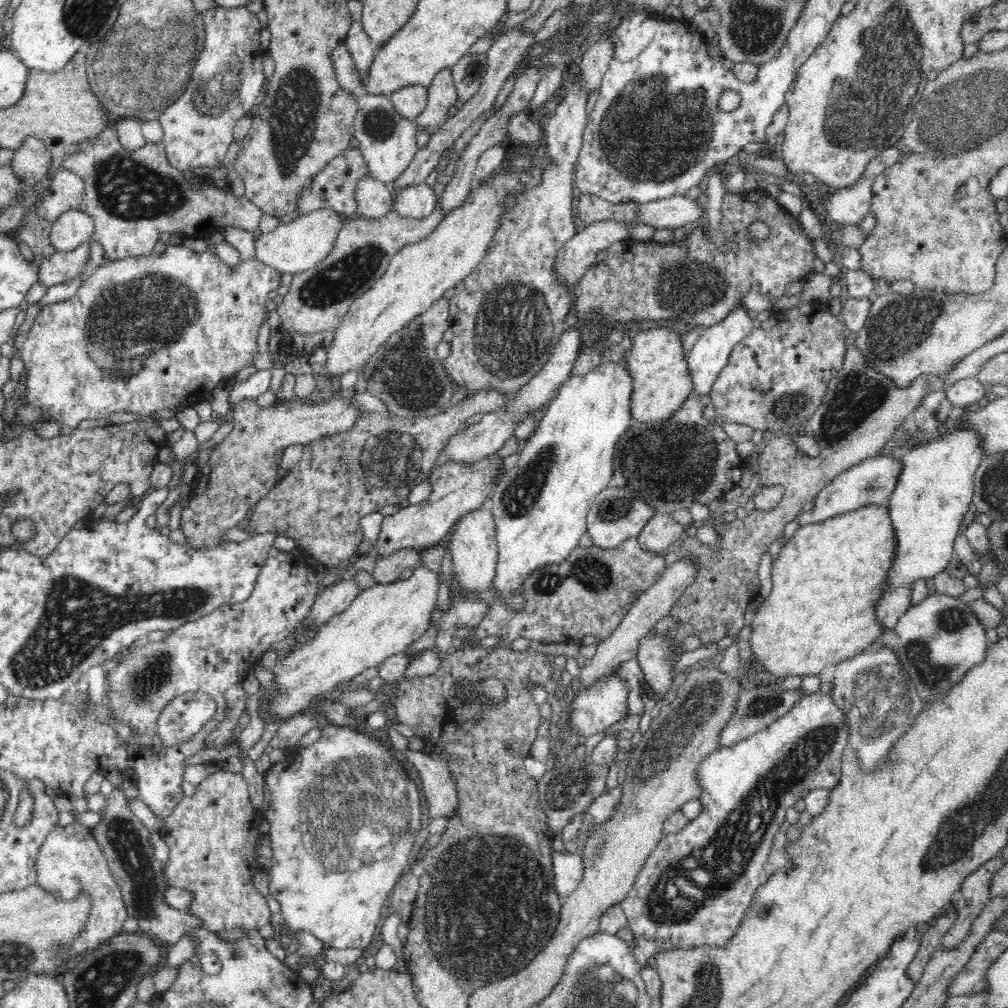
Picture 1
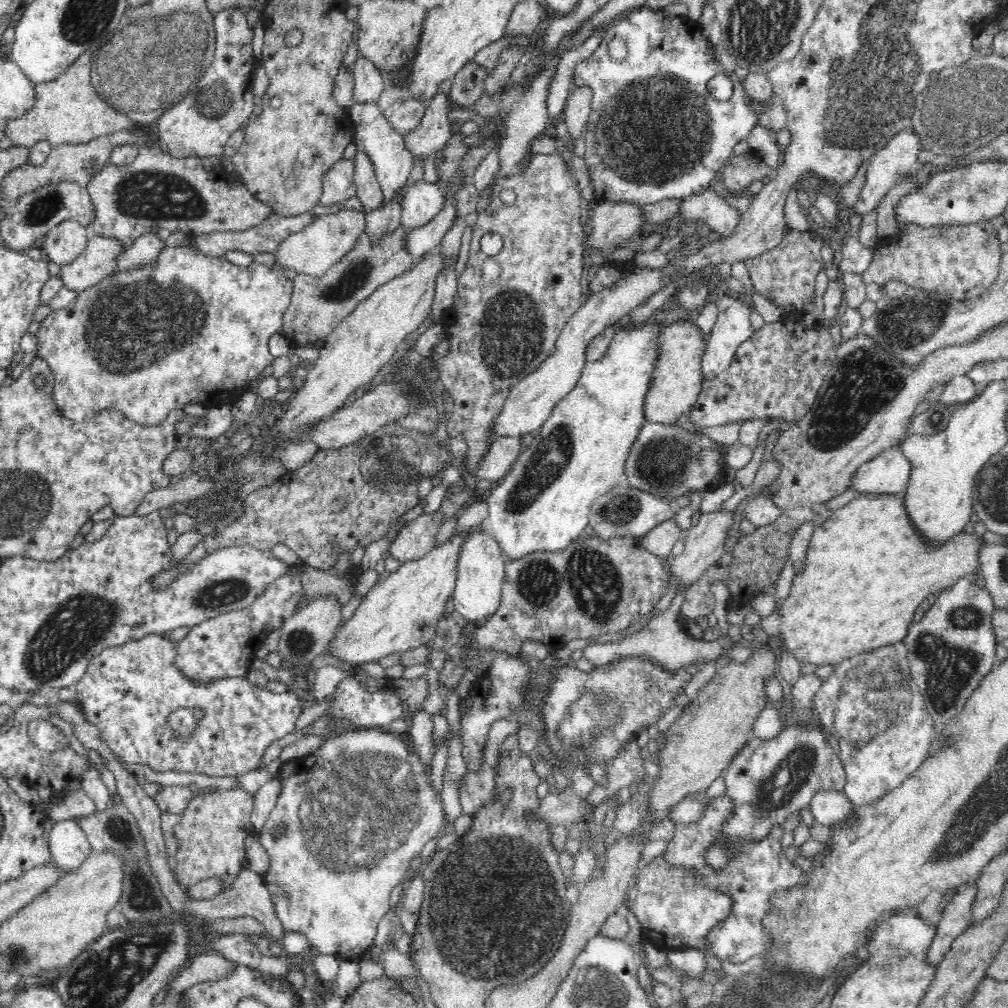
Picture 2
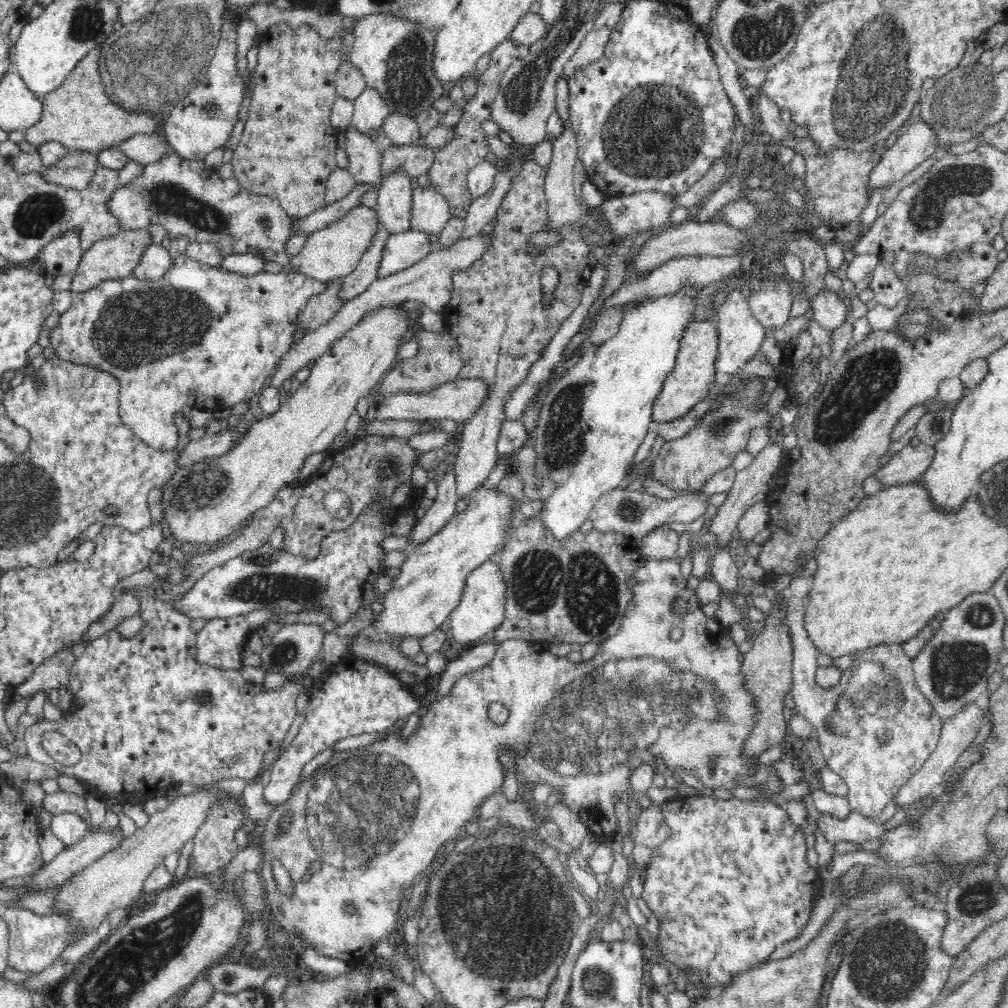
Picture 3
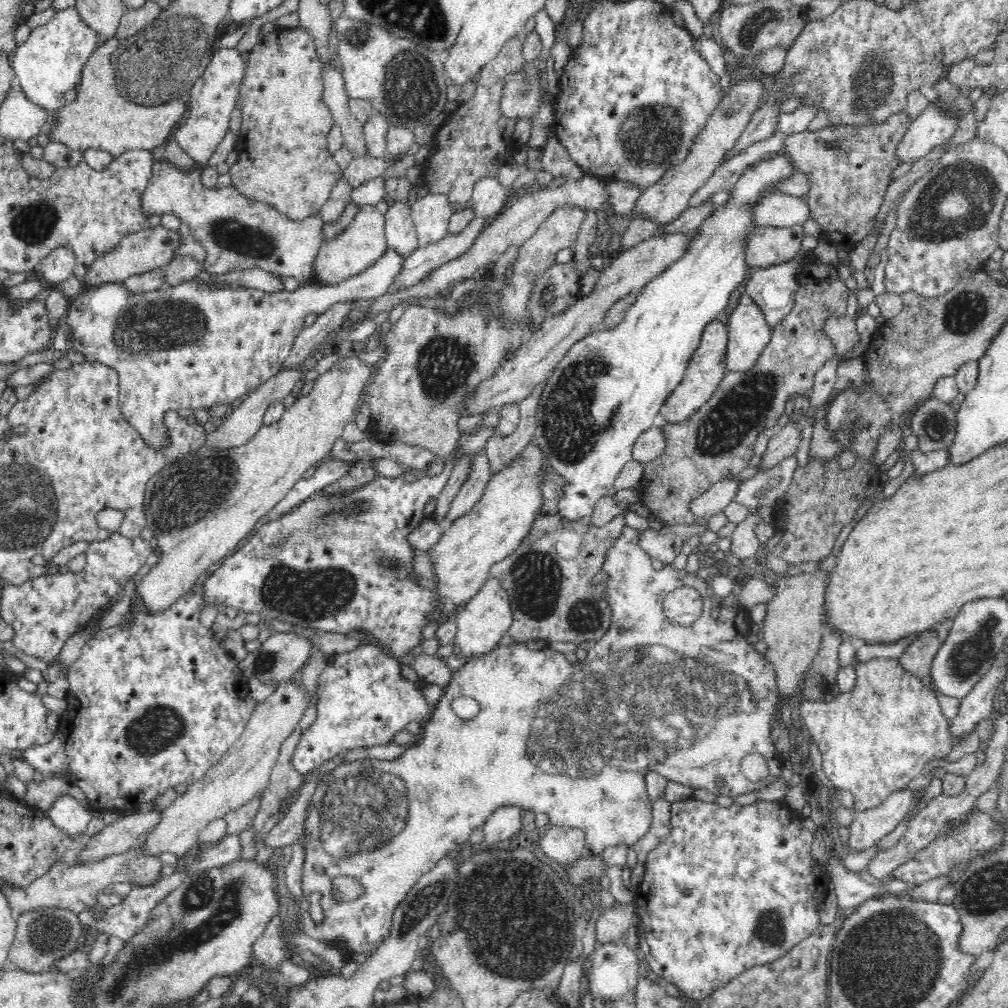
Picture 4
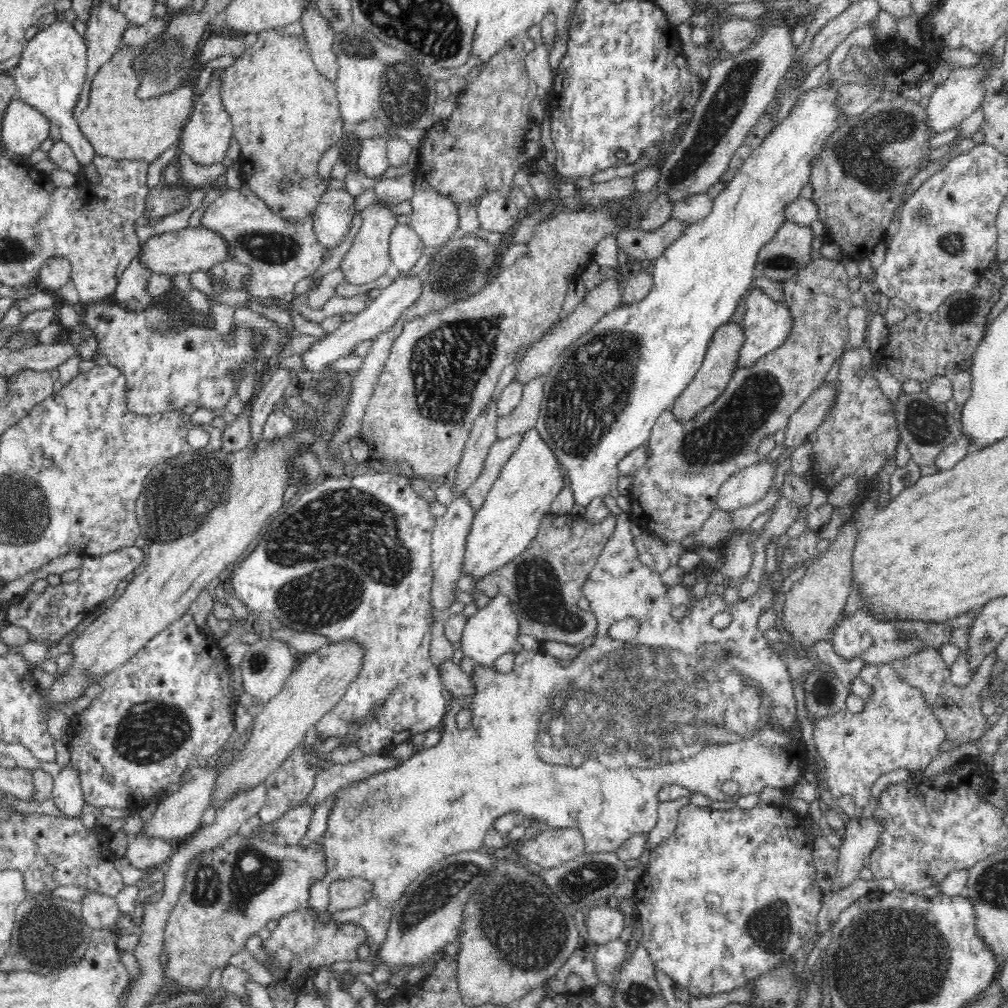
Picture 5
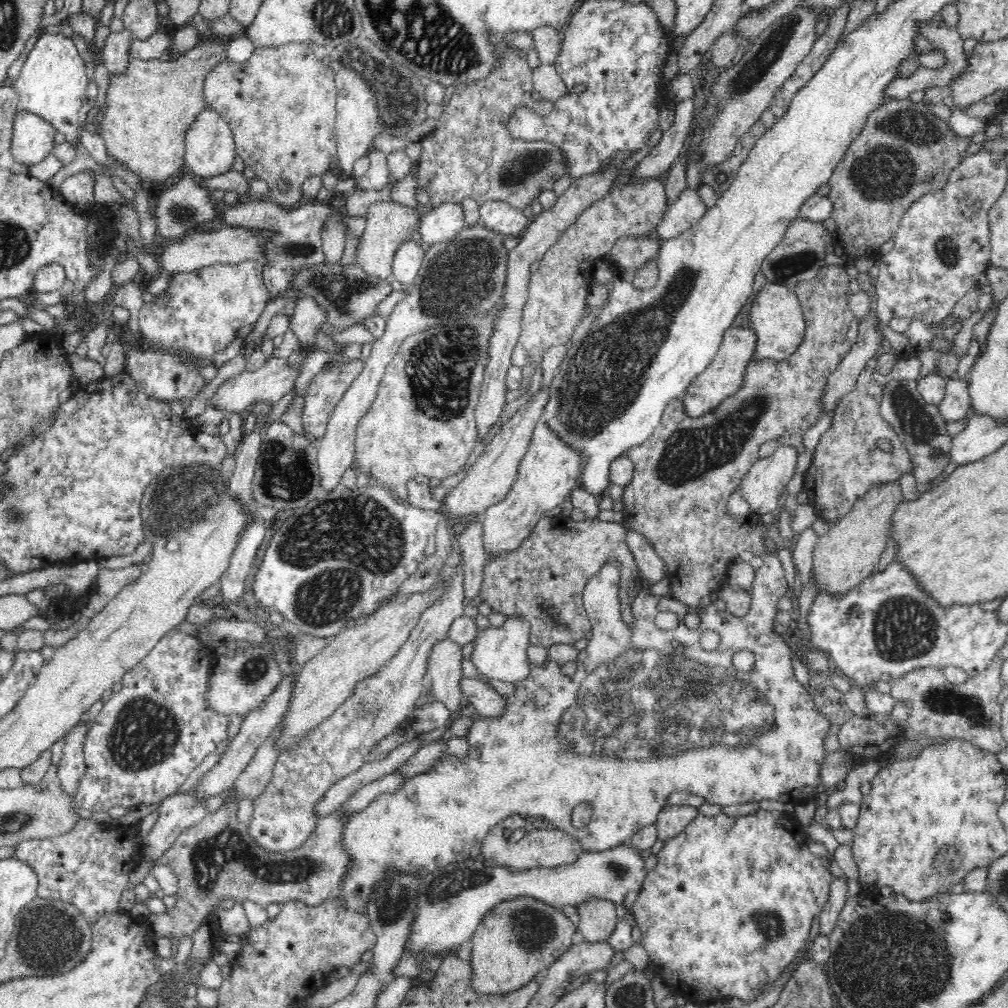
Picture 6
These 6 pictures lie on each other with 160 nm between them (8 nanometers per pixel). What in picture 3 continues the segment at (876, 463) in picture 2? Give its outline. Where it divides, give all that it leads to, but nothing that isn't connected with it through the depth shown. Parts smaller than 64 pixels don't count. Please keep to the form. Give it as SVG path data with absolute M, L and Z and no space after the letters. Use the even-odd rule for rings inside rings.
M922 442L915 447L908 444L894 454L886 466L881 466L875 476L885 488L919 482L932 464L934 455L935 447L926 446Z

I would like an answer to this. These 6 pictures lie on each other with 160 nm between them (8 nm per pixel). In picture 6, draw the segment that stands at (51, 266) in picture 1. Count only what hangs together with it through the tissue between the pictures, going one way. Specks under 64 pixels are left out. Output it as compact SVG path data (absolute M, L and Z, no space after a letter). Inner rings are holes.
M236 226L216 227L216 232L210 232L210 234L192 232L184 235L182 240L168 244L164 248L158 264L162 264L160 268L167 273L188 273L216 263L236 265L249 260L262 261L265 254L265 243L268 240L268 232L254 232L253 229L237 228Z

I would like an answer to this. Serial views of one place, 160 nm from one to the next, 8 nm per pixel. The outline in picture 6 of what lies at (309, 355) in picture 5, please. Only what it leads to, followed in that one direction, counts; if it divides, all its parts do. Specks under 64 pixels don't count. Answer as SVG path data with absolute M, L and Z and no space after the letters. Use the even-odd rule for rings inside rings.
M274 356L256 371L246 370L242 374L229 378L226 382L220 382L214 395L206 401L206 406L222 410L225 418L230 418L233 414L244 417L248 408L257 402L271 402L274 406L292 389L298 371L299 369L292 369L287 366L286 359Z

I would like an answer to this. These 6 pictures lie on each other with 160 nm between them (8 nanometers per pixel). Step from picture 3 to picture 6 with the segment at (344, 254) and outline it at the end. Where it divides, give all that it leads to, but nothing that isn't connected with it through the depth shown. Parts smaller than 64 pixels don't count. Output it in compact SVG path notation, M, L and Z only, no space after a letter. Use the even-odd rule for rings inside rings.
M392 200L371 204L366 214L366 226L355 253L355 264L360 265L361 269L370 276L391 279L395 252L400 248L401 243L419 233L421 216L422 213L416 208Z

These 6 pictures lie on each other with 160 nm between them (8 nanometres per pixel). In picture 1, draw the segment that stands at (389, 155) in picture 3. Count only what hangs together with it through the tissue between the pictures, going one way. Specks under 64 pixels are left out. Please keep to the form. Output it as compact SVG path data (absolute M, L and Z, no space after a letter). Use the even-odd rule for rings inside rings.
M452 68L440 70L430 87L427 88L427 103L424 112L417 116L416 124L429 133L435 130L448 118L448 110L457 101L454 72Z

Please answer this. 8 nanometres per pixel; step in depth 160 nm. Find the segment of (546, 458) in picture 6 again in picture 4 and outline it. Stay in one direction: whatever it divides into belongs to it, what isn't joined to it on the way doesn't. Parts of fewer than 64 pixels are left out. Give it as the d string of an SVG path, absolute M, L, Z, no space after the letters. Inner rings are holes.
M533 440L512 462L494 473L487 483L481 500L464 516L444 529L444 536L432 548L434 572L438 578L442 618L450 614L458 604L468 602L490 578L491 566L513 554L524 537L532 530L532 524L540 516L545 498L543 481L547 470L545 454Z

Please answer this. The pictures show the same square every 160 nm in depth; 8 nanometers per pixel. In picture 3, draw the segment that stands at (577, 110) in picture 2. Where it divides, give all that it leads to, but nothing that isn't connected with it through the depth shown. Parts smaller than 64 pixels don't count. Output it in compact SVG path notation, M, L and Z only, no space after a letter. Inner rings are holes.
M565 125L564 133L558 138L550 140L553 145L553 157L544 180L544 194L548 210L546 210L546 230L545 232L554 232L566 225L582 224L587 220L583 205L576 197L574 187L572 187L572 178L574 178L574 166L576 166L577 143L575 132L570 126Z

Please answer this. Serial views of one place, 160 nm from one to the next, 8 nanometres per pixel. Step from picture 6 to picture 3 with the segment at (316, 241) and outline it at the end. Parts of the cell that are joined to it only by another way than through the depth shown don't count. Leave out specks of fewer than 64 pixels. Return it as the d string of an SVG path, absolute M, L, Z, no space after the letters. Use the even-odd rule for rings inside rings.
M170 151L158 162L144 166L132 182L118 187L106 208L121 222L122 230L148 229L150 224L162 224L169 237L188 237L191 242L212 243L220 249L222 258L235 254L252 254L265 263L276 262L288 266L293 255L286 251L286 243L297 235L297 218L292 218L274 197L251 193L243 189L234 176L223 180L218 172L208 172L204 161L191 161Z

